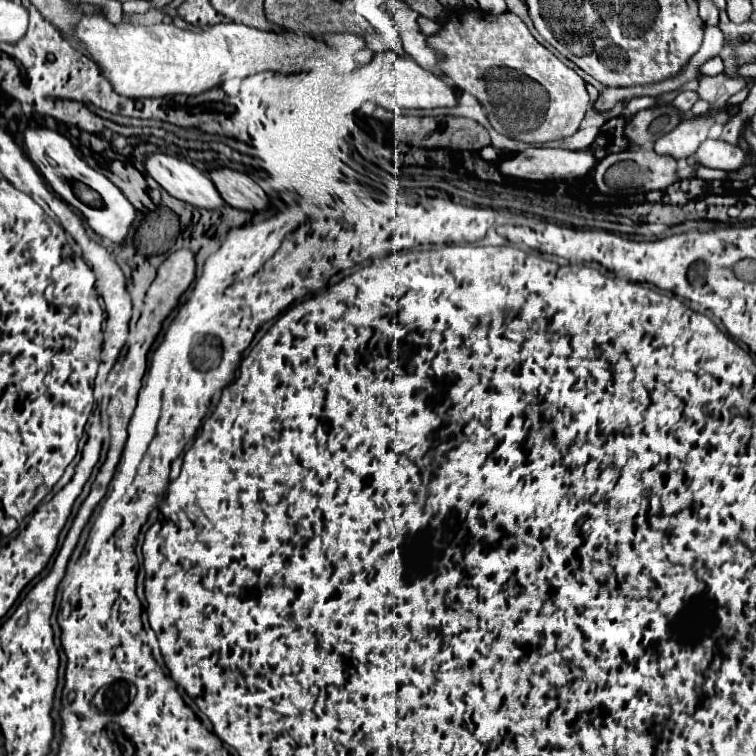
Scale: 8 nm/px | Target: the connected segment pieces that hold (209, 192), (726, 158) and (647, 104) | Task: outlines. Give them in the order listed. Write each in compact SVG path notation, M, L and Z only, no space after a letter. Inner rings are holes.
M152 154L146 160L146 172L170 196L190 206L206 208L206 210L216 210L226 206L212 180L206 178L198 168L194 168L186 160L166 154Z
M706 140L696 152L696 160L708 168L718 168L726 172L740 170L746 164L746 156L738 146L730 146L720 140Z
M648 96L638 97L632 100L632 104L628 104L628 110L630 110L632 114L636 114L638 110L652 108L655 104L656 101L654 98L650 98Z

